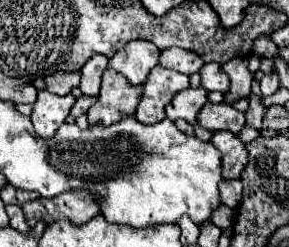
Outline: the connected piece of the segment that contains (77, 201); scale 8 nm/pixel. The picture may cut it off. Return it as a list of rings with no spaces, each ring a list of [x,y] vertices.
[[[73,190],[59,194],[59,198],[37,198],[33,202],[23,204],[23,212],[27,224],[33,228],[39,220],[45,224],[53,224],[61,218],[73,224],[85,224],[93,216],[101,214],[97,206],[97,194],[85,194],[85,190]]]

